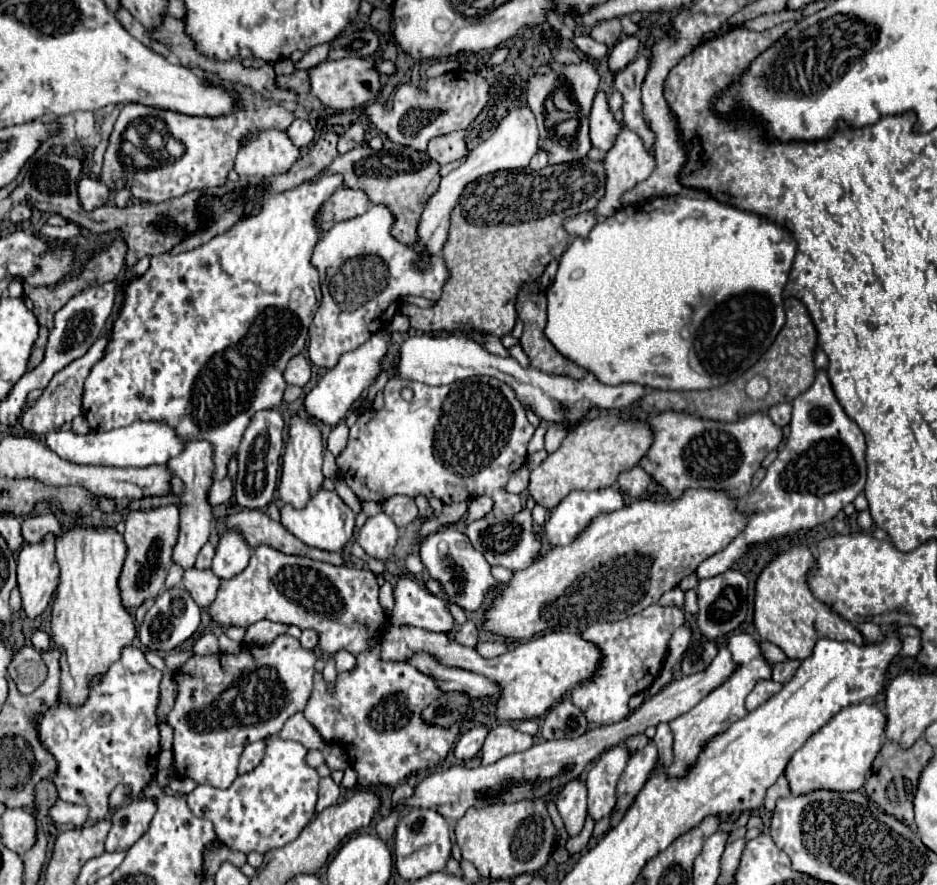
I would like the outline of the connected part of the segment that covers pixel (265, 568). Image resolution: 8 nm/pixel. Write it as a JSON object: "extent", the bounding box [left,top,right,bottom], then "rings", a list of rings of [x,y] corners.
{"extent":[207,546,385,656],"rings":[[[257,546],[251,552],[249,564],[245,570],[241,570],[235,578],[221,580],[221,586],[217,590],[215,600],[211,606],[207,606],[207,612],[213,622],[219,626],[251,626],[263,618],[271,622],[281,622],[281,624],[295,624],[301,630],[313,628],[319,632],[319,648],[323,656],[329,656],[333,652],[339,652],[341,648],[349,650],[351,654],[359,654],[367,648],[367,640],[371,636],[381,636],[383,634],[383,624],[385,624],[385,614],[383,608],[379,606],[377,600],[379,594],[379,584],[373,572],[369,570],[359,570],[351,566],[333,566],[325,564],[319,560],[311,560],[305,556],[289,556],[283,554],[271,546]]]}

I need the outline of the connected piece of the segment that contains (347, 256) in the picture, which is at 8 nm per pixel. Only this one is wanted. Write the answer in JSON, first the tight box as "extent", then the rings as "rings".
{"extent":[309,204,449,368],"rings":[[[373,204],[365,214],[337,222],[323,232],[313,250],[313,266],[321,276],[321,304],[309,328],[309,358],[315,366],[333,368],[343,352],[361,346],[371,334],[389,326],[405,296],[437,300],[449,270],[441,256],[429,256],[423,268],[415,262],[421,254],[391,236],[395,218],[383,204]]]}

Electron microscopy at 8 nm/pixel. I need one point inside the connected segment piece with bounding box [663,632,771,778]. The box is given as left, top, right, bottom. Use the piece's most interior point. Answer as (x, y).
(717, 711)

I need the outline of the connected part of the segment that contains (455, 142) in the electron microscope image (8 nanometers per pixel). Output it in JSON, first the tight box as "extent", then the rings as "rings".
{"extent":[427,130,469,164],"rings":[[[463,130],[451,132],[451,134],[445,134],[445,136],[431,140],[427,154],[439,164],[461,160],[463,156],[469,154],[469,148],[467,148],[467,142],[465,142],[465,132]]]}

